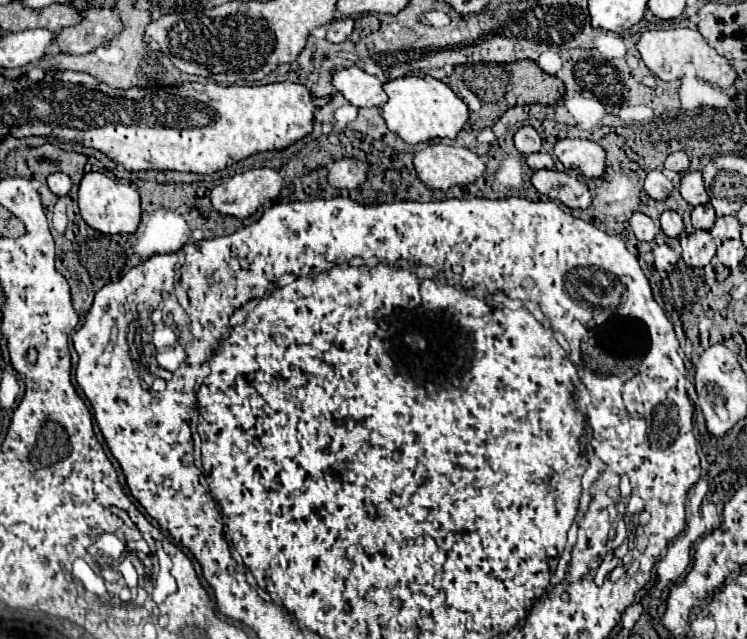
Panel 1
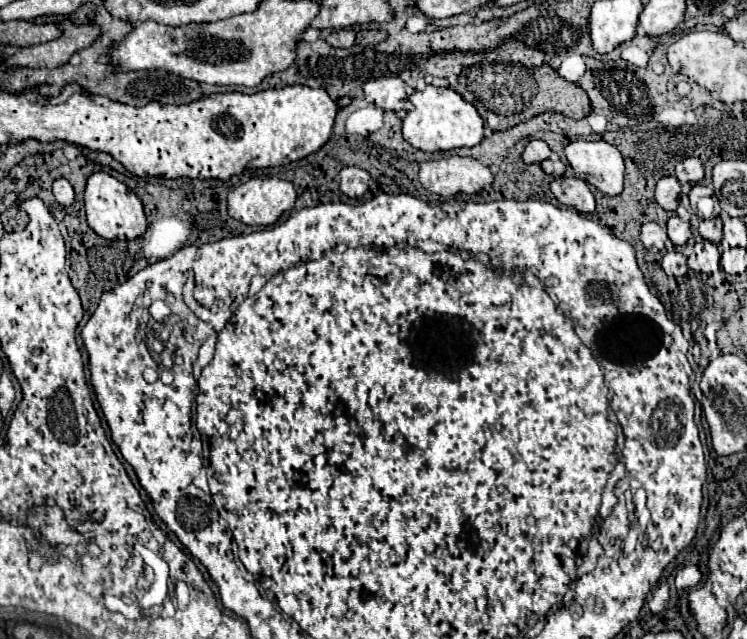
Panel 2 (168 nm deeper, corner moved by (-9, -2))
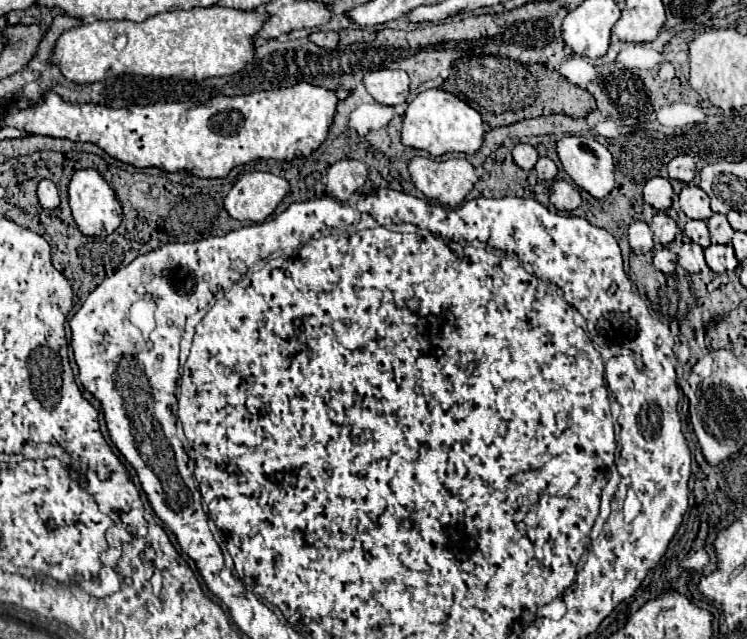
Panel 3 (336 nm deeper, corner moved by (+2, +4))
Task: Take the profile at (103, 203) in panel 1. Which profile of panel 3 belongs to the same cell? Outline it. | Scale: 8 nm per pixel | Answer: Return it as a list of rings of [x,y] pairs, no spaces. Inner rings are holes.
[[[77,170],[69,182],[69,208],[77,222],[77,228],[85,236],[101,236],[111,234],[121,224],[121,204],[113,192],[113,188],[101,178],[97,170]]]

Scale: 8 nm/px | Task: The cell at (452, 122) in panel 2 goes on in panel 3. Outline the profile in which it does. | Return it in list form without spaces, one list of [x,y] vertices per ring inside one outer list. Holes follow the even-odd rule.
[[[435,88],[425,90],[409,102],[407,112],[403,116],[403,130],[401,130],[401,142],[409,148],[425,150],[433,156],[443,156],[447,152],[465,152],[475,154],[483,146],[483,120],[481,114],[471,108],[467,102],[459,100],[457,96]]]

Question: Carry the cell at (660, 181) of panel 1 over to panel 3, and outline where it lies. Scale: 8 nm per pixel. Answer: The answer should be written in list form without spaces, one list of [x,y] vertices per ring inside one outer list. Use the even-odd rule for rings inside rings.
[[[657,176],[657,178],[651,178],[645,184],[643,196],[645,196],[645,202],[651,204],[655,210],[667,210],[671,206],[673,188],[671,188],[671,184],[669,184],[667,178]]]

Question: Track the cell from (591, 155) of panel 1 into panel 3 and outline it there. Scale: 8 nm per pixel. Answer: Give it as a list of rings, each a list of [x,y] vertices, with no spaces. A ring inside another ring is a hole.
[[[565,136],[557,142],[557,154],[567,176],[595,198],[605,198],[613,188],[611,152],[595,138]]]

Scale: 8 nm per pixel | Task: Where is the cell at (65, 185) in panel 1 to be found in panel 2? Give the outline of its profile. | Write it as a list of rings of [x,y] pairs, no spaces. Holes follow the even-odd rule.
[[[58,178],[58,180],[54,180],[52,190],[54,190],[54,196],[56,196],[58,204],[62,204],[62,206],[70,206],[70,204],[74,202],[74,188],[72,188],[72,184],[70,184],[66,178]]]

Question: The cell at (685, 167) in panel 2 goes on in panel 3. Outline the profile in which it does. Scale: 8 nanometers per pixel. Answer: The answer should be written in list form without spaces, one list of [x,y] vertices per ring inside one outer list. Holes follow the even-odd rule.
[[[675,156],[667,168],[669,168],[669,178],[675,178],[675,180],[685,182],[685,184],[689,184],[697,172],[691,156]]]

